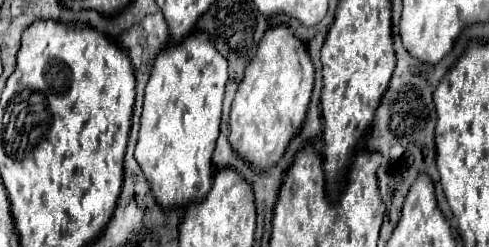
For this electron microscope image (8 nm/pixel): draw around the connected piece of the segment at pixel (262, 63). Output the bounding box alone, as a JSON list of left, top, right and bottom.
[230,23,314,167]

